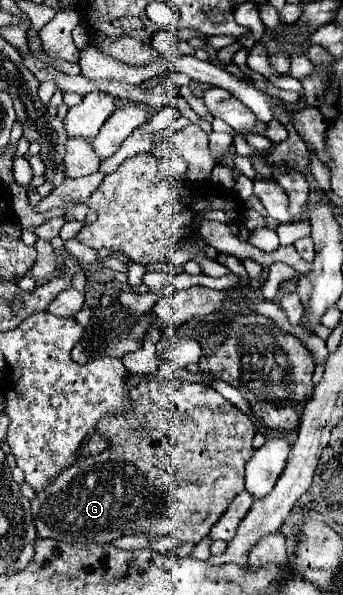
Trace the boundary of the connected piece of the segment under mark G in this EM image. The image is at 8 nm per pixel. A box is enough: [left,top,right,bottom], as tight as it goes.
[31,380,255,544]

